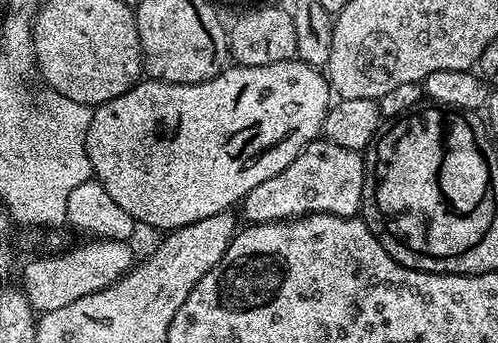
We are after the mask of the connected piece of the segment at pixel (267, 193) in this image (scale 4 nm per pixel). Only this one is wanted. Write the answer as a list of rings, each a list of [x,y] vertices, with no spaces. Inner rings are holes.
[[[318,137],[306,145],[275,177],[255,185],[243,200],[246,224],[279,223],[310,213],[356,216],[361,209],[365,188],[365,159],[362,152],[335,145],[330,139]]]

